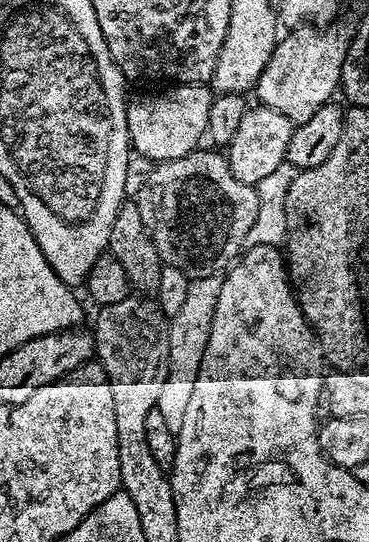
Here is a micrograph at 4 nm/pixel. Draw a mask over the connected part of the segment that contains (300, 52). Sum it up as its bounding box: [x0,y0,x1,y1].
[256,24,348,123]

